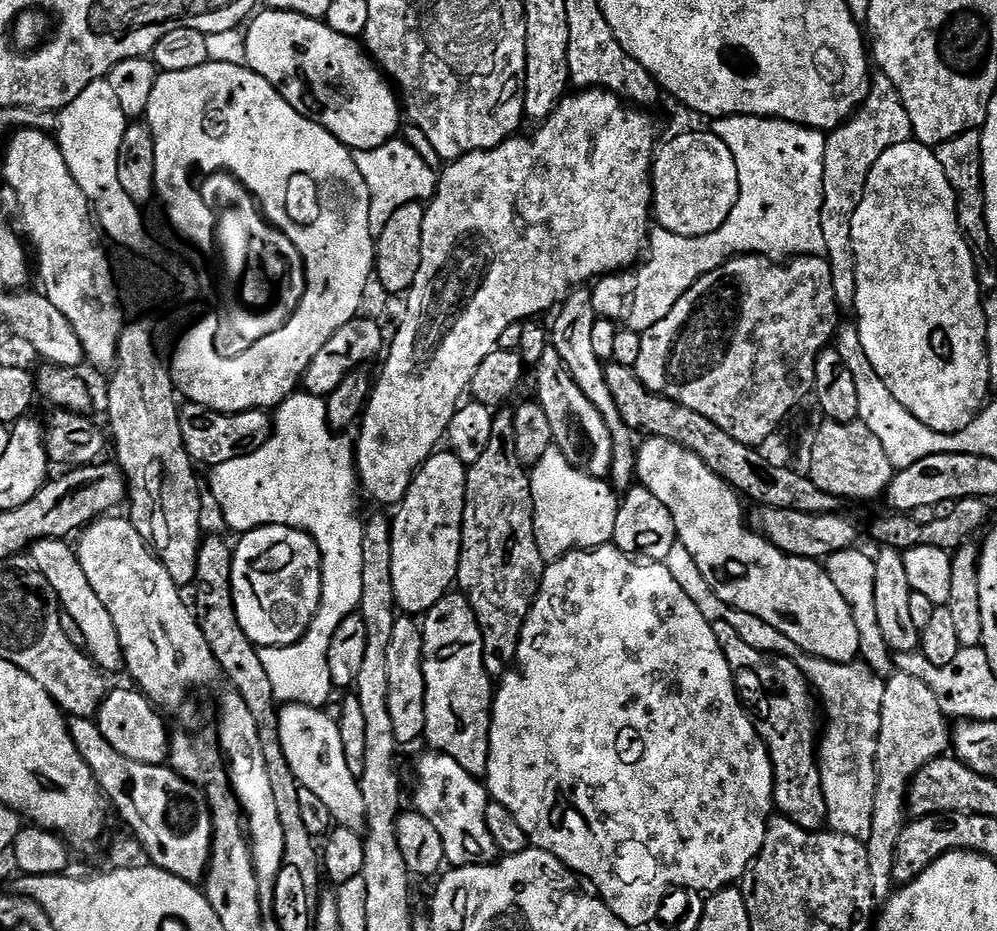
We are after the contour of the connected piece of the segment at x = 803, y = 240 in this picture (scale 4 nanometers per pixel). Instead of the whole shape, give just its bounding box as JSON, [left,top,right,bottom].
[591,116,827,334]

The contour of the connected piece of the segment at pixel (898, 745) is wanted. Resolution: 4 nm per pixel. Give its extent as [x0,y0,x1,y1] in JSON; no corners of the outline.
[868,670,950,901]

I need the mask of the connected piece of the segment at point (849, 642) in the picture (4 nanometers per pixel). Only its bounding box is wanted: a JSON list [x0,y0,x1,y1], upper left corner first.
[635,436,860,664]

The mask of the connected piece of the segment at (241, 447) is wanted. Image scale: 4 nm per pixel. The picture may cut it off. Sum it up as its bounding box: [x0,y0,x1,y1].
[180,403,273,470]

